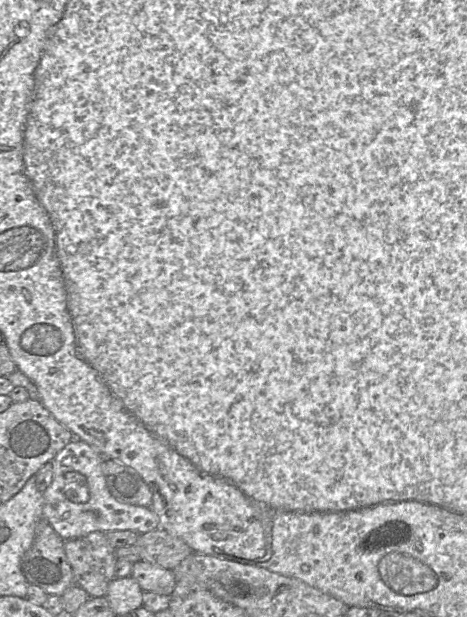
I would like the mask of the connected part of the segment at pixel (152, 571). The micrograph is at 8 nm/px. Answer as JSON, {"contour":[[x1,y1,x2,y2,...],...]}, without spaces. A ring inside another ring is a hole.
{"contour":[[142,560,133,564,131,576,137,580,144,592,170,596,176,585,173,570,160,568]]}

